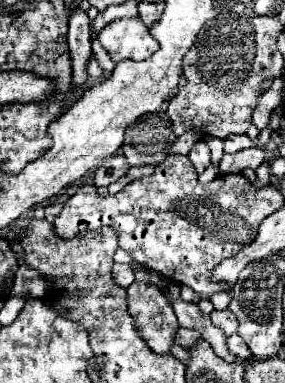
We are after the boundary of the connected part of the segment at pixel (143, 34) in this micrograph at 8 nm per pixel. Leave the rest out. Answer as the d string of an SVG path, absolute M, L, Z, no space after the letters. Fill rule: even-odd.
M140 17L112 21L98 33L98 41L114 63L124 59L144 61L158 49L158 41Z

